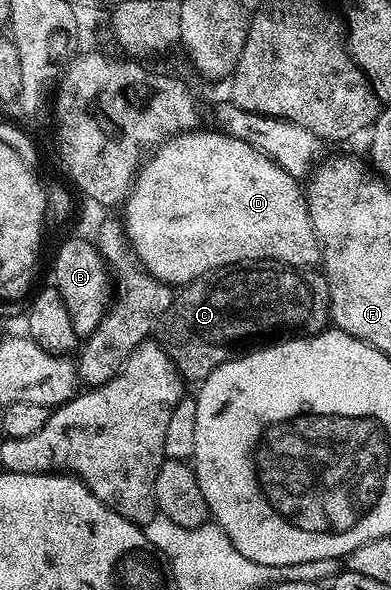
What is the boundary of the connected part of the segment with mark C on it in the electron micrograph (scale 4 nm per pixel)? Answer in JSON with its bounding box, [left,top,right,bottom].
[154,261,331,381]

